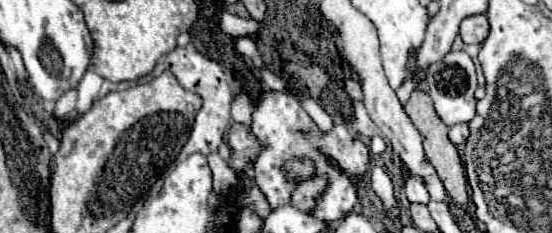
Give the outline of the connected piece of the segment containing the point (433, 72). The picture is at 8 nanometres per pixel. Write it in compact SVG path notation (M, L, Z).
M452 50L442 60L430 64L426 76L428 76L426 80L428 80L428 88L430 88L428 92L434 100L436 114L442 118L442 122L446 126L470 122L472 116L476 114L476 98L474 98L476 70L474 70L474 62L470 60L470 56L462 50Z

